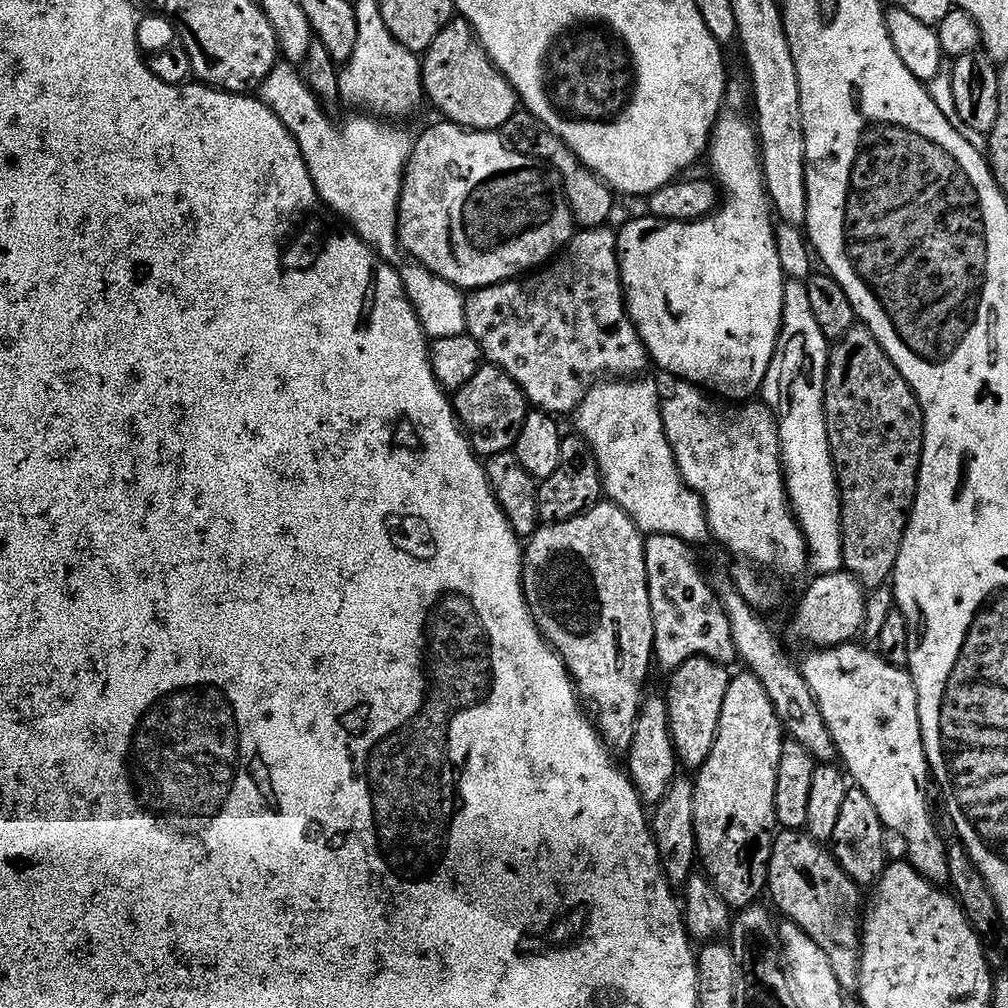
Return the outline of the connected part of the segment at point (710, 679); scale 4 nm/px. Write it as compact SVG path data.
M696 657L671 673L668 680L668 729L672 732L672 745L677 761L693 770L703 768L712 747L716 745L716 731L720 725L722 702L730 683L727 676L709 657Z

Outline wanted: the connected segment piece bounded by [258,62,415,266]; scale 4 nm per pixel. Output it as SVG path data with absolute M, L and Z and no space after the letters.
M277 63L265 80L261 81L259 97L264 101L277 118L283 122L302 150L303 160L310 170L311 180L315 184L316 193L321 203L334 210L344 218L355 231L356 235L367 244L381 260L393 266L399 265L400 235L398 231L400 198L404 189L404 175L415 148L415 139L406 131L386 124L364 114L355 115L356 126L343 123L342 128L334 126L318 106L319 101L303 78L303 75L290 64Z

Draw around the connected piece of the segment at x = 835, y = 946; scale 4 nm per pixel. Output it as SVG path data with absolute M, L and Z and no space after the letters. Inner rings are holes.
M779 831L772 843L771 858L766 865L767 889L775 904L786 914L787 919L801 926L828 956L834 976L846 994L858 991L859 958L861 942L858 908L861 887L845 873L839 859L813 840L805 831ZM804 873L808 879L809 892L798 890L798 875ZM800 892L800 899L797 894Z

